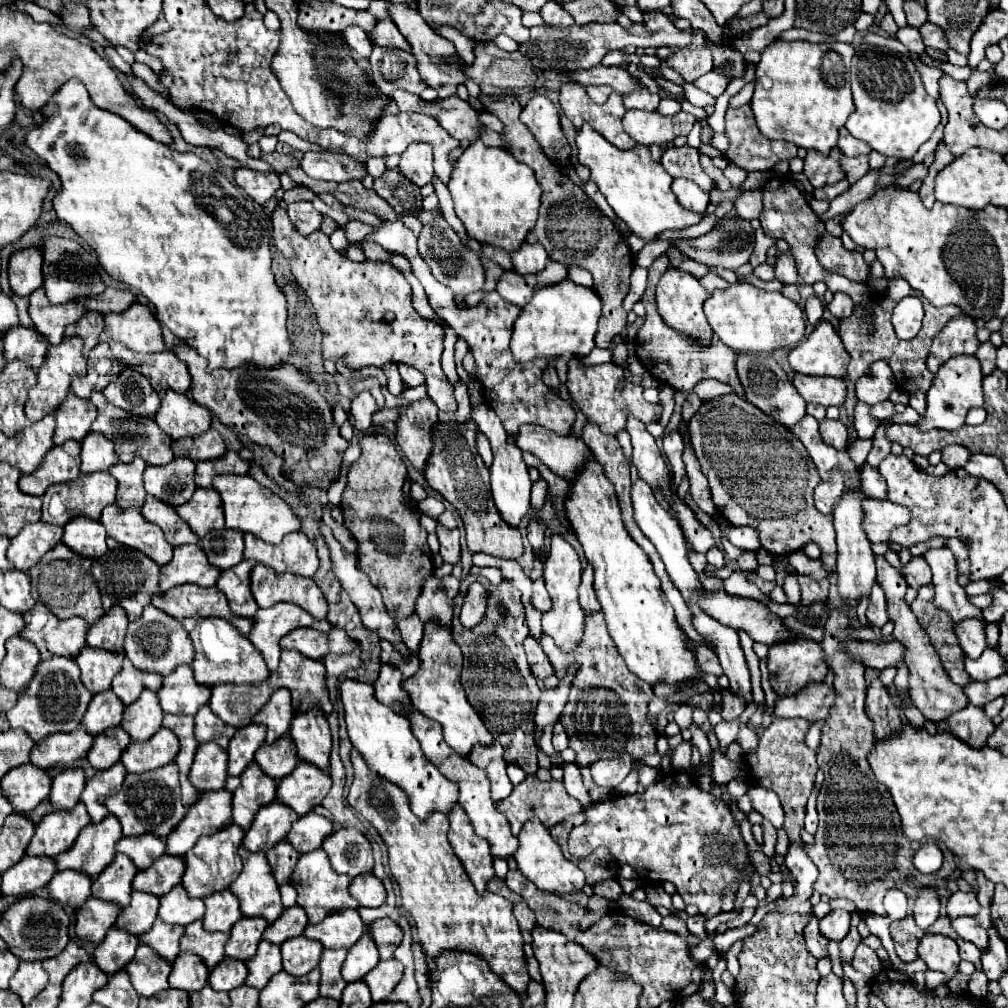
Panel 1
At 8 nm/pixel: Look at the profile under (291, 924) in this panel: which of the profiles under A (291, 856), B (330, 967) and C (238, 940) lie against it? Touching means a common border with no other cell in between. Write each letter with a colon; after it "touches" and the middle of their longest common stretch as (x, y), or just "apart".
A: apart
B: apart
C: touches (264, 931)

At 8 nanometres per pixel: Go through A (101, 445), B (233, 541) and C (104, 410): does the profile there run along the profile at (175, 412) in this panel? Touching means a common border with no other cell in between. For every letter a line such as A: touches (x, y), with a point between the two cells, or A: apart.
A: apart
B: apart
C: touches (163, 429)

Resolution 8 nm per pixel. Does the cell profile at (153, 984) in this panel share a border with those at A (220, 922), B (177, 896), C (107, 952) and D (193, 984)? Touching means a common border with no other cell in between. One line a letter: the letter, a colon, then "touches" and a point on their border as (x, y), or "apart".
A: apart
B: apart
C: touches (132, 958)
D: touches (168, 975)

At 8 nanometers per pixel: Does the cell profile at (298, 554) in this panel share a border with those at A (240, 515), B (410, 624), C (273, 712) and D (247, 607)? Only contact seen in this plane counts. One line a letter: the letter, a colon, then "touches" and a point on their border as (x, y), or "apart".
A: touches (274, 542)
B: apart
C: apart
D: touches (250, 559)

